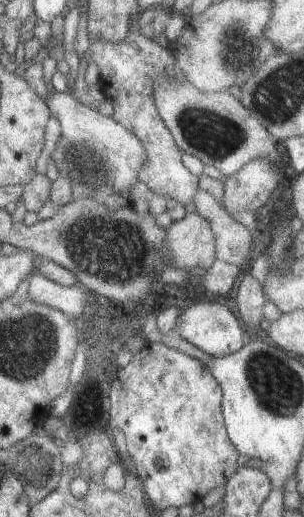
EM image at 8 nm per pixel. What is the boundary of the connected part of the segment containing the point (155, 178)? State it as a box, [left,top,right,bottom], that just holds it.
[86,16,199,212]

